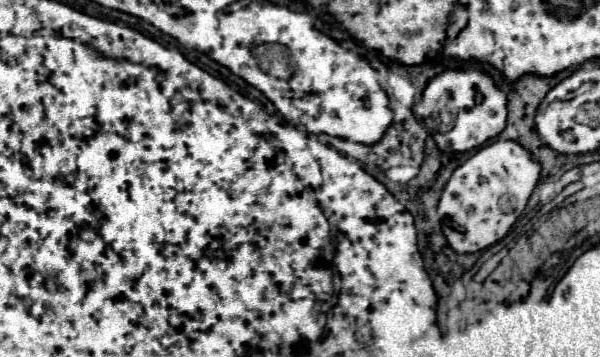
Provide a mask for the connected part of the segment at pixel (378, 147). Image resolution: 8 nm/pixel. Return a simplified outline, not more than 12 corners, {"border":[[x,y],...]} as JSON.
{"border":[[405,106],[377,144],[335,140],[339,152],[387,170],[421,166],[427,130]]}

